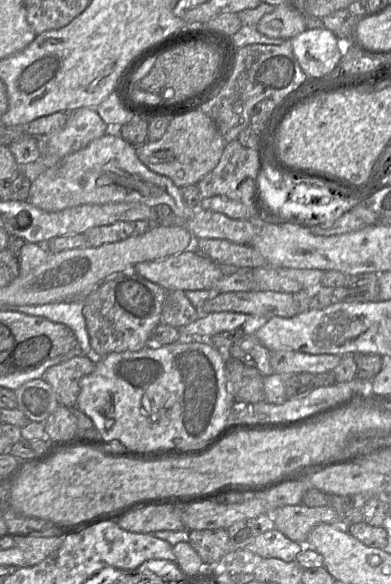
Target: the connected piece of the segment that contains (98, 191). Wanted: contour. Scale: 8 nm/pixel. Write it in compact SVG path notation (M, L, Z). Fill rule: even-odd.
M109 134L93 140L41 173L32 182L26 201L47 212L84 204L120 202L141 202L149 207L166 204L180 219L191 219L197 211L184 202L181 188L170 178L151 171L140 161L133 145L120 136Z

